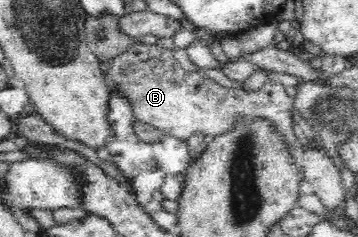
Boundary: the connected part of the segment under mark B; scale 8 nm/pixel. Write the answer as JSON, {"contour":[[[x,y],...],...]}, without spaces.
{"contour":[[[133,44],[125,52],[117,53],[109,58],[107,62],[102,62],[103,66],[107,66],[103,70],[103,81],[107,88],[116,90],[124,100],[128,100],[130,109],[134,117],[139,122],[147,123],[158,130],[165,139],[181,138],[187,140],[195,134],[195,132],[203,132],[208,139],[215,138],[217,134],[223,134],[225,130],[229,130],[230,124],[239,115],[263,115],[267,119],[271,119],[275,123],[275,129],[284,134],[292,151],[296,148],[293,144],[297,140],[297,136],[293,133],[292,122],[290,119],[290,108],[293,107],[294,97],[287,95],[283,87],[277,85],[270,86],[269,83],[260,90],[251,90],[247,92],[243,88],[224,88],[203,76],[202,73],[189,72],[185,70],[173,56],[174,50],[169,48],[159,48],[155,44]]]}

